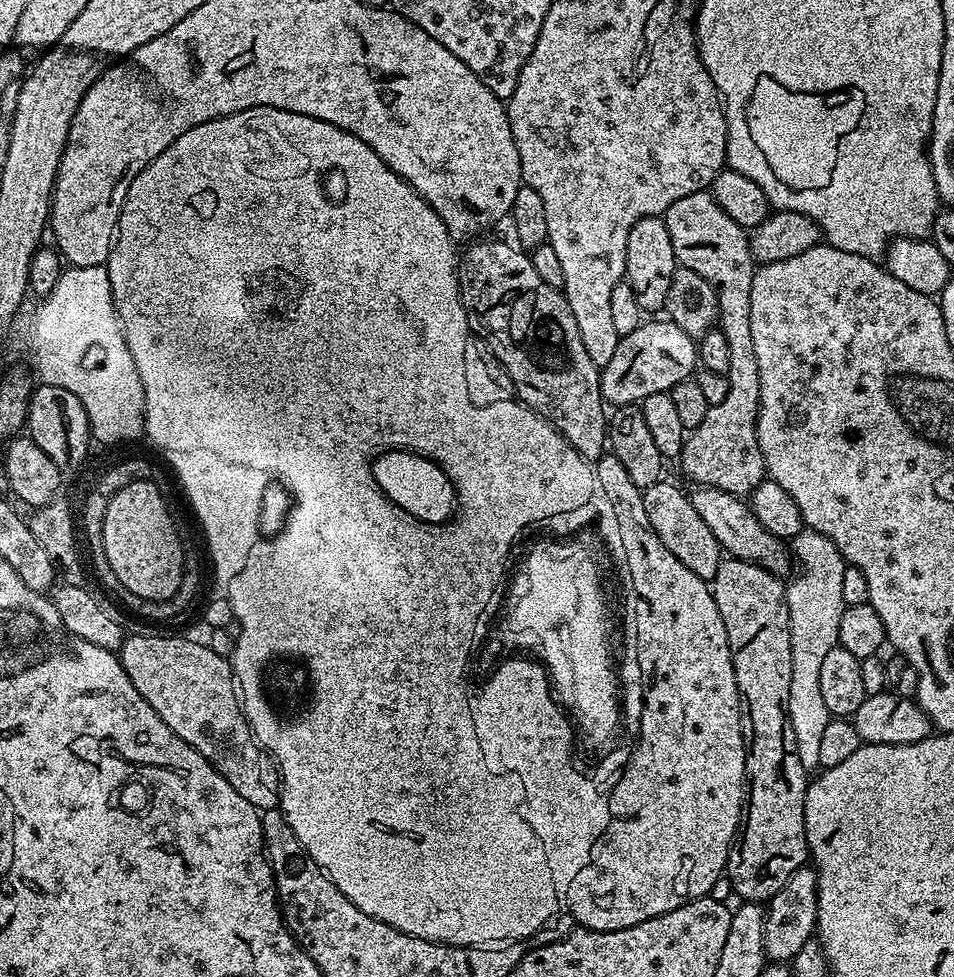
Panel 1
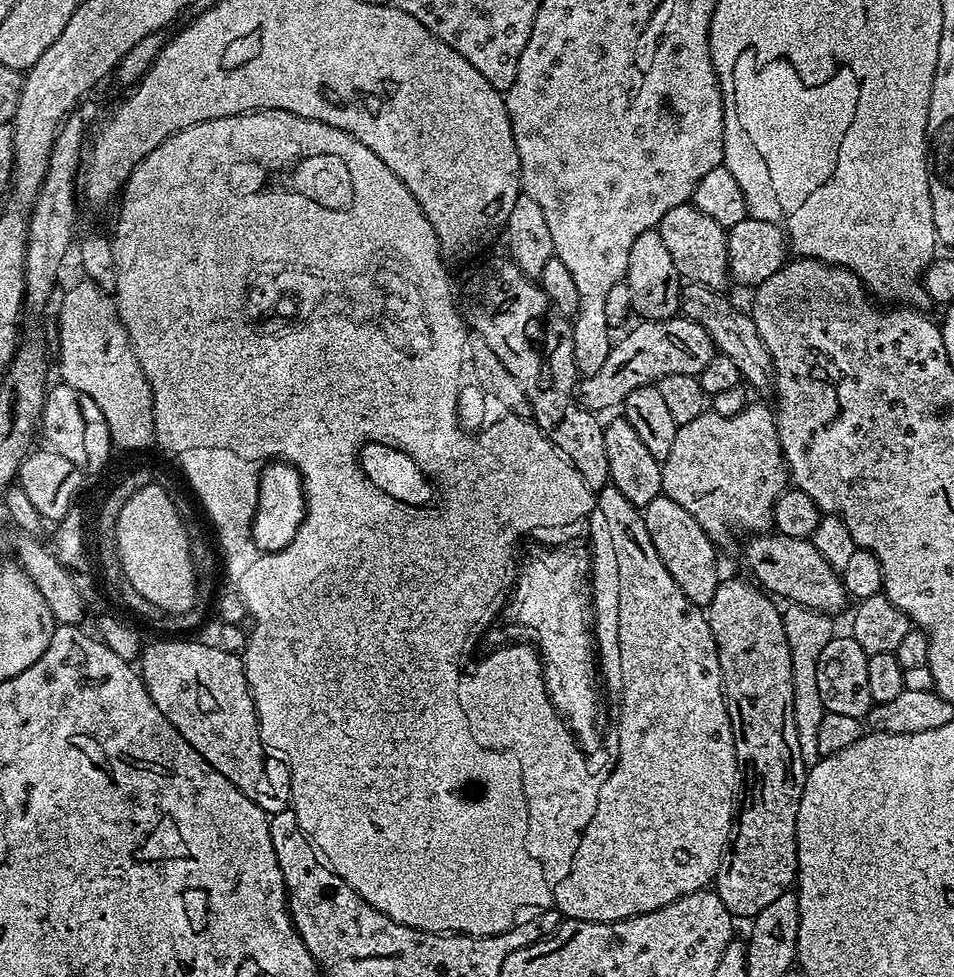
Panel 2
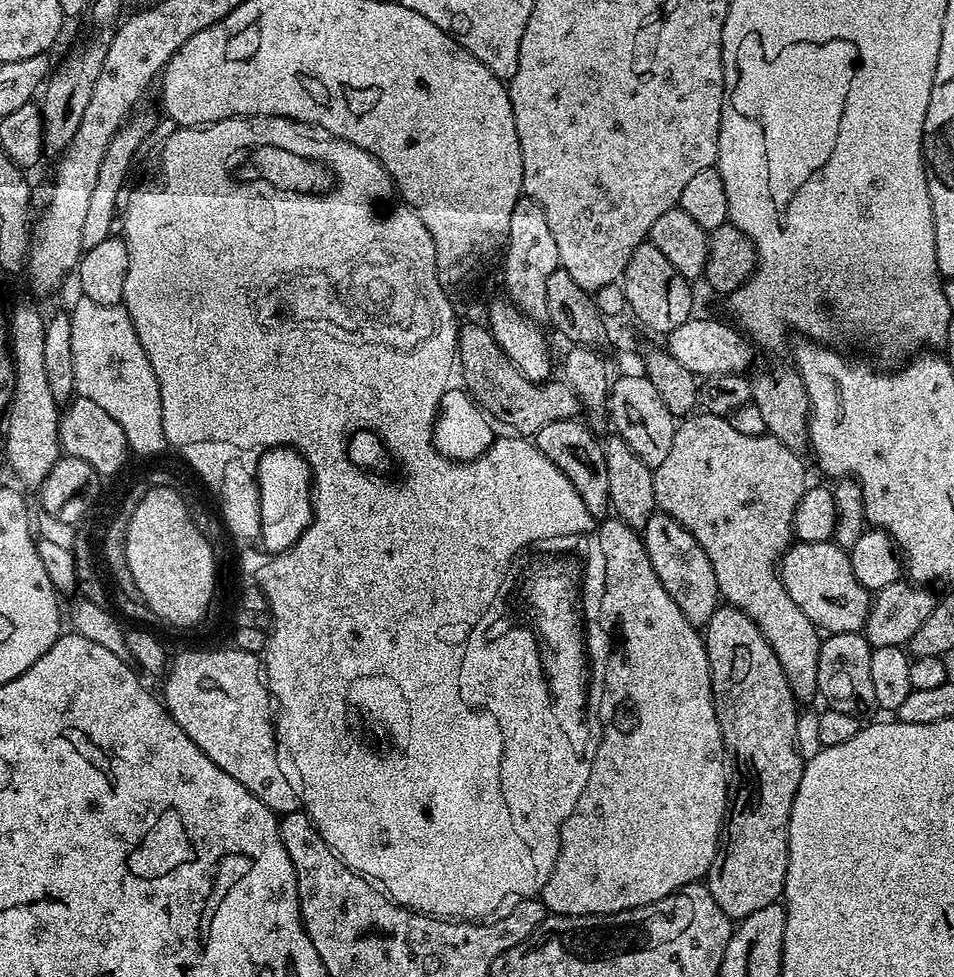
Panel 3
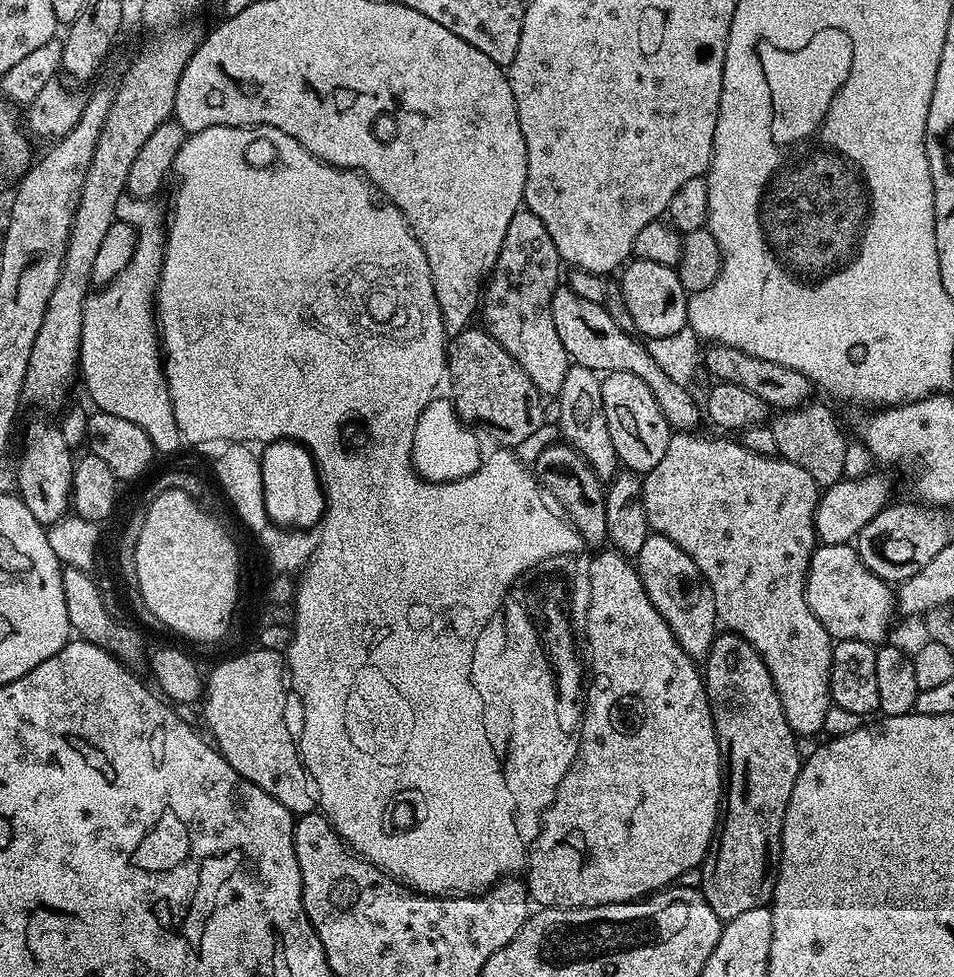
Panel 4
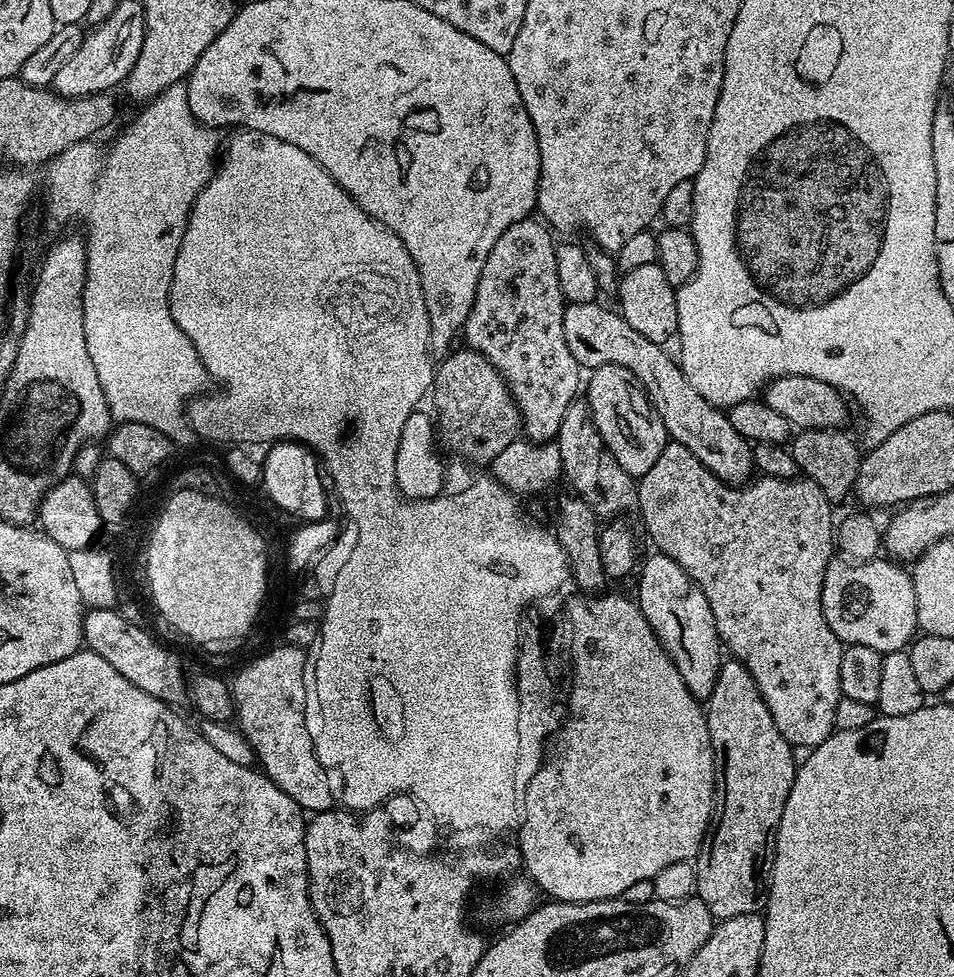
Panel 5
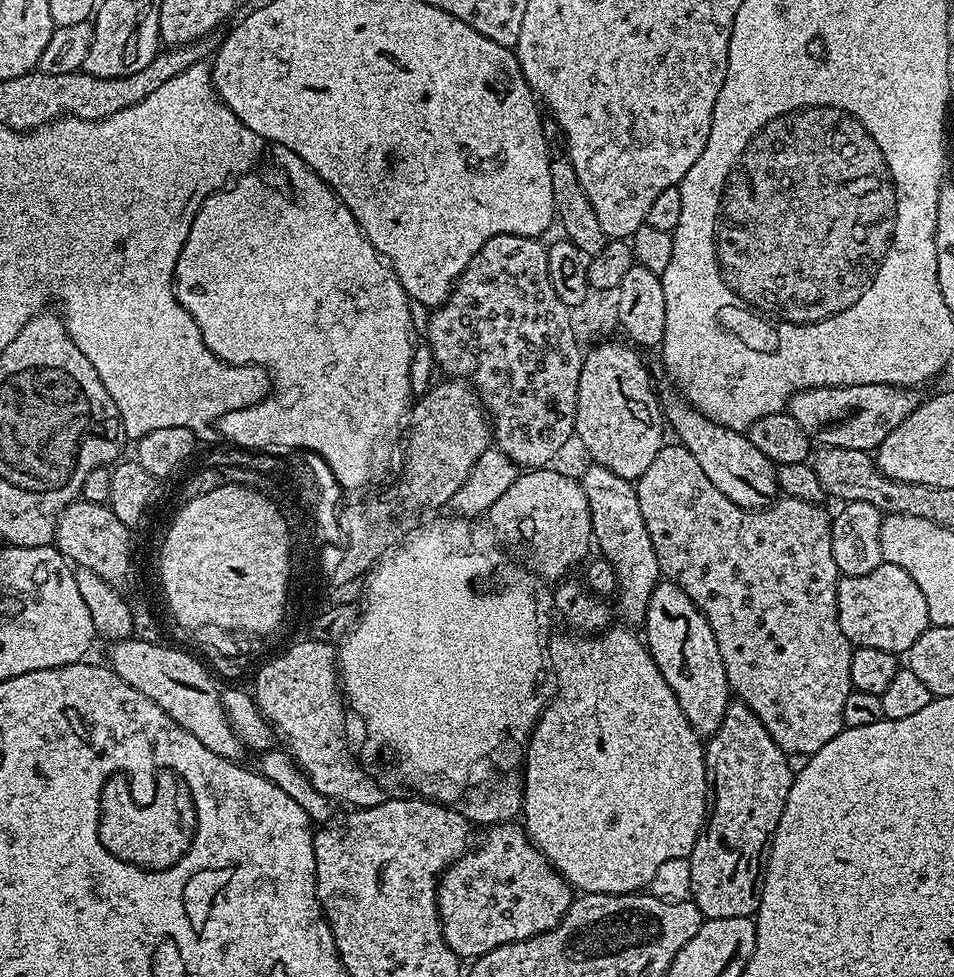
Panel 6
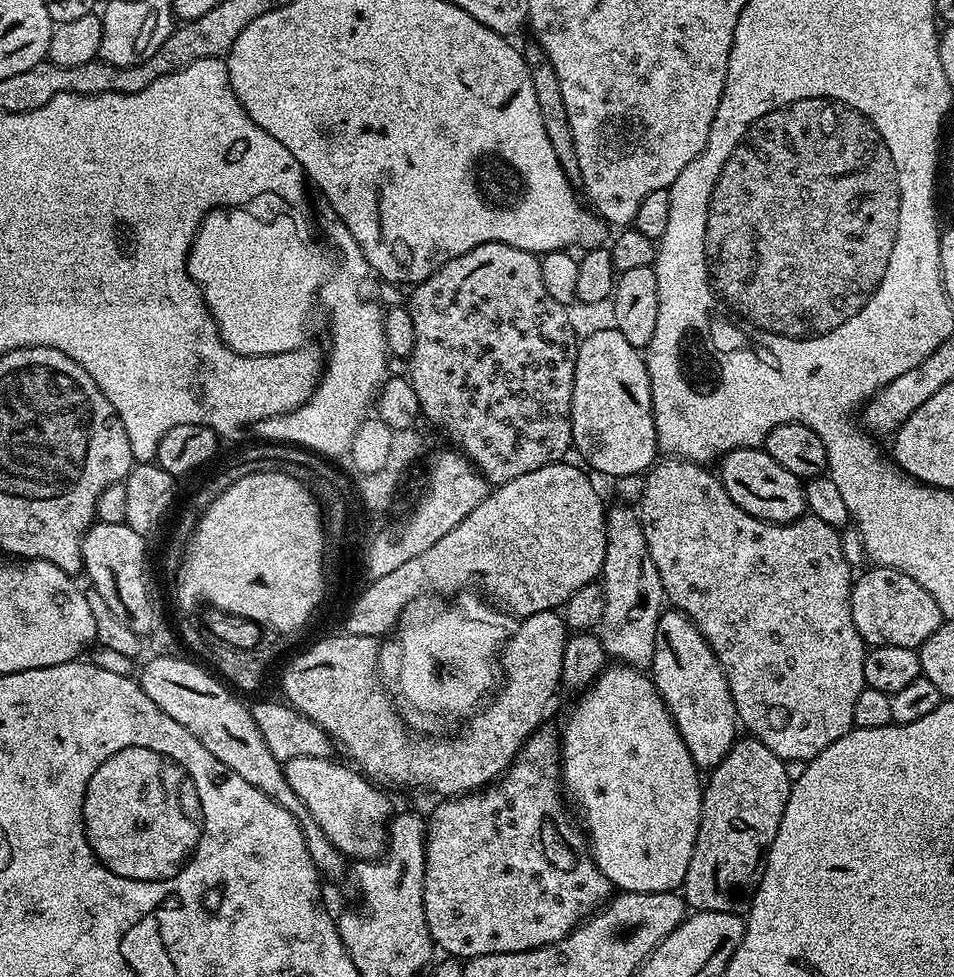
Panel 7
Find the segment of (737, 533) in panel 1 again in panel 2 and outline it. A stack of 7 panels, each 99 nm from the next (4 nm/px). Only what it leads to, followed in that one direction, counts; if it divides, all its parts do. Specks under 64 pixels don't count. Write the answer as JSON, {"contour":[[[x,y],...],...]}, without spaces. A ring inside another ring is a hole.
{"contour":[[[756,534],[749,540],[752,541],[744,548],[744,560],[748,563],[749,570],[753,572],[751,575],[755,583],[765,592],[781,601],[784,599],[789,605],[800,605],[827,614],[840,612],[844,608],[844,603],[849,603],[850,597],[844,590],[844,583],[840,581],[839,571],[832,568],[830,562],[812,544],[811,539],[790,538],[779,534]]]}

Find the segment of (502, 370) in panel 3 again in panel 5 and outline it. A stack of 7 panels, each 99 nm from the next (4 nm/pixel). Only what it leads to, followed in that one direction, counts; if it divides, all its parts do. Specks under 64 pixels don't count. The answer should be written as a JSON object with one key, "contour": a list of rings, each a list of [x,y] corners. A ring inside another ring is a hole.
{"contour":[[[455,349],[445,356],[433,375],[436,438],[444,450],[446,448],[468,462],[488,466],[519,437],[522,417],[508,385],[495,366],[476,351],[461,349]]]}

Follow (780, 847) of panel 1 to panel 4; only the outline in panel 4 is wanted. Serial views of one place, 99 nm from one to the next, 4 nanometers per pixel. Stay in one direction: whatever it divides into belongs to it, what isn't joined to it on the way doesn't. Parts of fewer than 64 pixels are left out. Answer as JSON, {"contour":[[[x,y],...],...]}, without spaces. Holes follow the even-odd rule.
{"contour":[[[727,630],[721,631],[710,646],[708,659],[702,664],[704,689],[712,711],[714,730],[720,747],[722,765],[722,815],[718,821],[716,835],[699,869],[698,887],[704,893],[710,910],[718,914],[721,922],[738,918],[746,910],[758,910],[771,905],[772,892],[776,888],[776,869],[780,867],[780,839],[786,818],[786,806],[794,790],[794,782],[800,773],[802,761],[795,749],[798,739],[786,722],[778,690],[766,670],[766,662],[741,636]]]}

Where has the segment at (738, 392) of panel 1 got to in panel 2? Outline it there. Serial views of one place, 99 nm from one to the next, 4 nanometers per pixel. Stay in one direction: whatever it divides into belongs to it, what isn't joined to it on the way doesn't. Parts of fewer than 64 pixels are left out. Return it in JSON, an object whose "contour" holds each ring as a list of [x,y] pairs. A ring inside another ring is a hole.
{"contour":[[[689,202],[674,206],[674,210],[666,210],[658,231],[662,234],[662,242],[666,242],[666,250],[670,250],[670,258],[674,258],[674,266],[681,278],[707,288],[727,289],[727,284],[730,284],[728,234],[722,226],[718,226],[718,222],[714,222],[714,218],[702,214],[702,210]],[[750,402],[741,412],[723,416],[706,410],[694,422],[677,427],[674,446],[662,461],[662,492],[678,502],[689,514],[697,519],[699,526],[709,538],[721,542],[731,532],[764,534],[773,527],[772,511],[778,498],[789,487],[788,463],[784,460],[780,435],[776,429],[773,409],[764,404]]]}

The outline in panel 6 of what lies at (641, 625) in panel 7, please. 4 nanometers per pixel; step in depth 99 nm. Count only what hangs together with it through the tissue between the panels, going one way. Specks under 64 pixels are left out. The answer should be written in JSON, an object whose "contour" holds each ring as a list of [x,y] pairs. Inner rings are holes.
{"contour":[[[589,463],[588,469],[582,475],[584,493],[590,506],[590,522],[595,547],[600,547],[599,555],[608,560],[616,571],[616,587],[618,591],[614,596],[614,608],[625,625],[640,626],[644,623],[644,615],[650,602],[650,594],[660,583],[660,567],[658,566],[658,554],[654,554],[654,542],[650,542],[650,534],[646,531],[646,522],[642,522],[642,510],[638,506],[638,494],[635,483],[626,478],[618,478],[614,470],[606,470],[606,466]]]}

